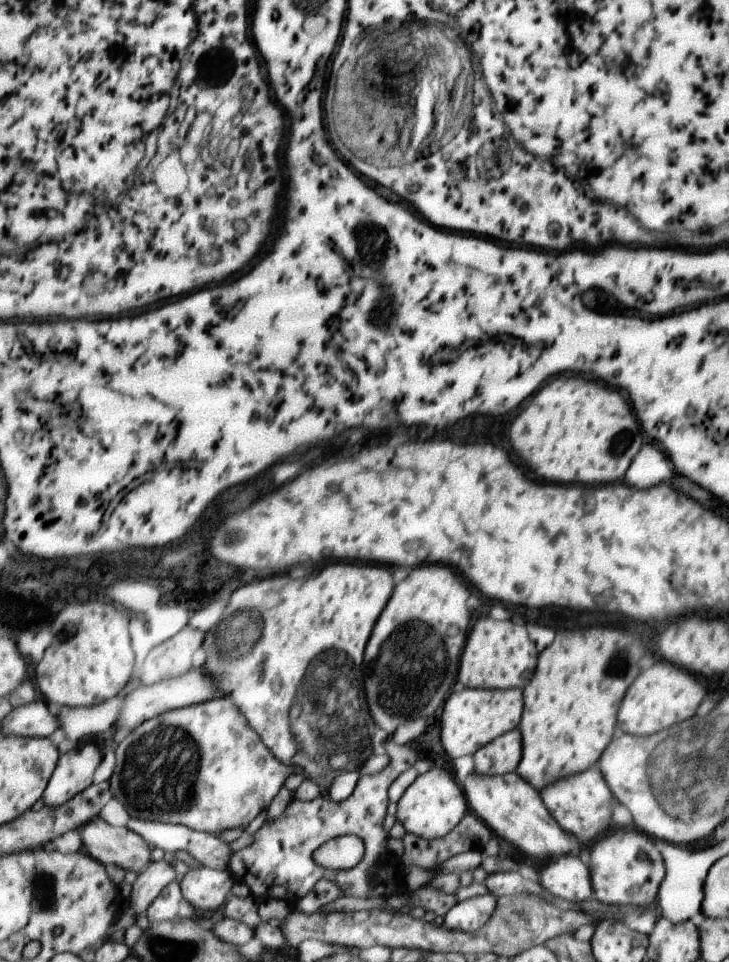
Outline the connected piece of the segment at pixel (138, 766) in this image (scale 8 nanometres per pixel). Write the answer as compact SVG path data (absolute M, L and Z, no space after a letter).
M230 697L215 698L203 704L167 712L131 732L116 749L116 767L110 783L114 798L131 816L151 822L183 824L193 830L221 834L225 830L246 827L272 806L285 780L295 772L293 765L279 762L257 730L249 724L245 713Z

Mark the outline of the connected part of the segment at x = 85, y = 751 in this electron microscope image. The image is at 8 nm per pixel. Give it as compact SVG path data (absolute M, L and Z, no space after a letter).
M82 742L62 754L53 778L49 781L43 801L49 806L61 806L94 783L103 755L93 744Z

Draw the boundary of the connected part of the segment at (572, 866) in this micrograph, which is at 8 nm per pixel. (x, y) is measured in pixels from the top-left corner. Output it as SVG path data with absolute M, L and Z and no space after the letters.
M563 856L561 860L555 862L547 862L547 870L543 866L543 870L539 872L539 882L543 886L543 890L547 889L549 894L555 898L558 897L564 901L571 903L572 906L576 905L589 905L592 903L592 888L589 882L589 869L581 863L581 860L575 856Z

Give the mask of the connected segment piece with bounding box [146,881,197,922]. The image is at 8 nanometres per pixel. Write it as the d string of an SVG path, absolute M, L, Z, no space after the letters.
M173 881L165 887L161 896L153 901L146 915L149 922L165 922L183 918L191 919L191 916L196 913L196 908L193 908L183 896L181 883Z

